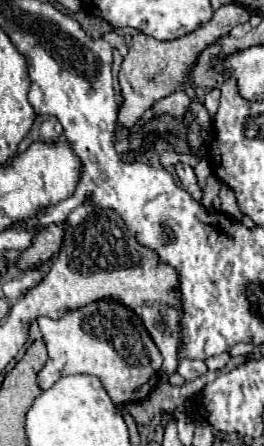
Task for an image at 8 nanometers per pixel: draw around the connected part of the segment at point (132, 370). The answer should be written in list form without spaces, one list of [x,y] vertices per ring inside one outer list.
[[[101,299],[77,311],[69,311],[61,319],[37,319],[49,351],[49,359],[37,375],[39,387],[47,391],[63,375],[83,373],[95,375],[115,405],[143,401],[159,377],[163,359],[151,335],[145,331],[145,327],[137,327],[133,317],[137,317],[133,309],[125,307],[123,303]]]

